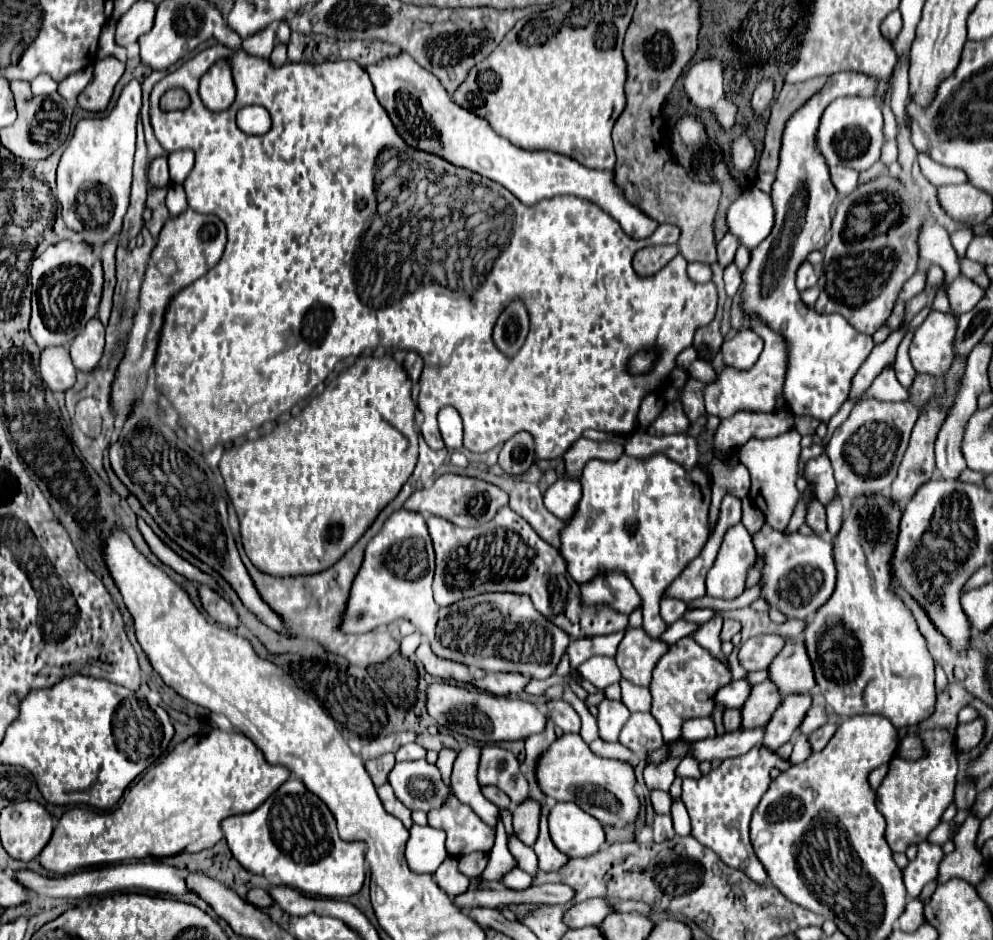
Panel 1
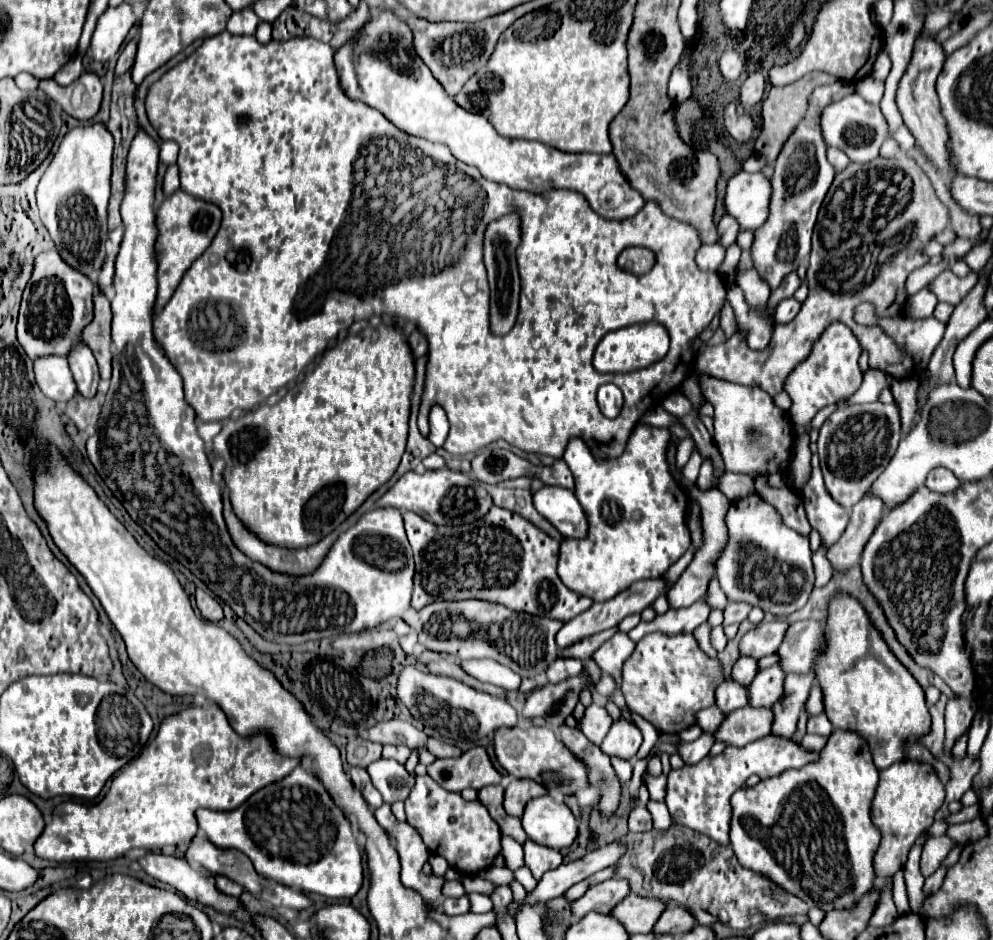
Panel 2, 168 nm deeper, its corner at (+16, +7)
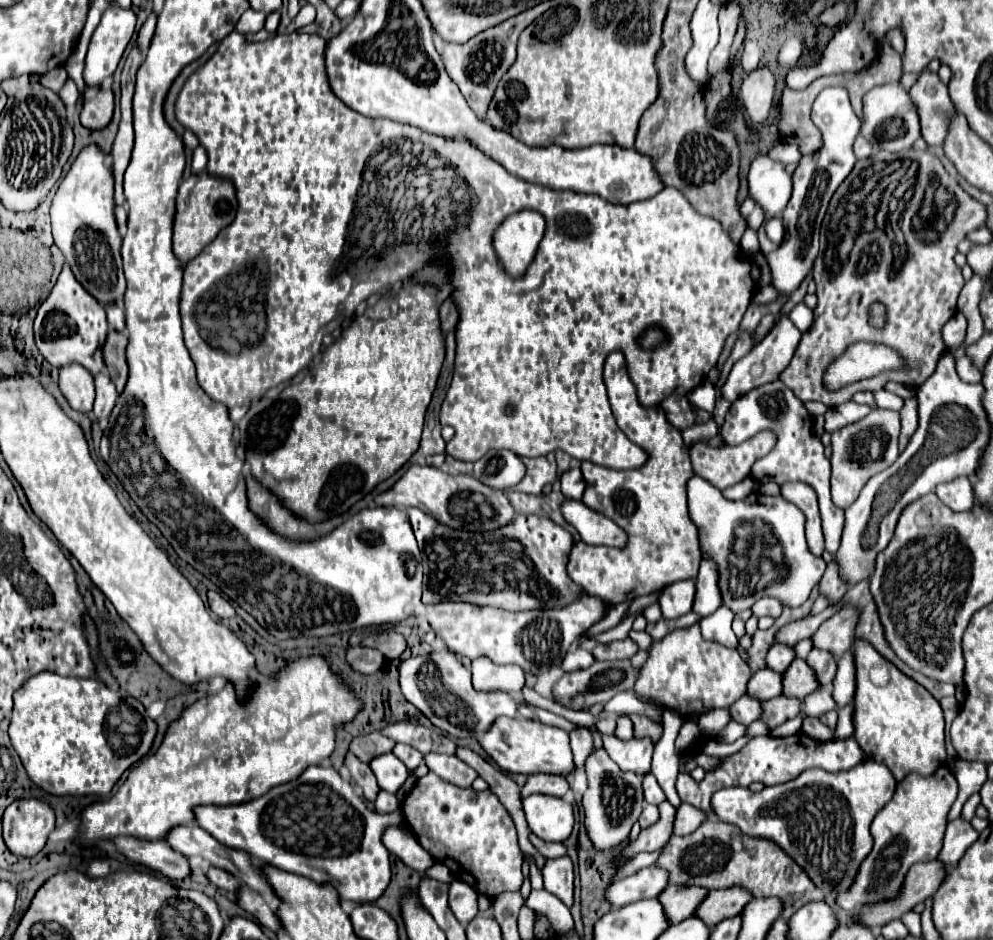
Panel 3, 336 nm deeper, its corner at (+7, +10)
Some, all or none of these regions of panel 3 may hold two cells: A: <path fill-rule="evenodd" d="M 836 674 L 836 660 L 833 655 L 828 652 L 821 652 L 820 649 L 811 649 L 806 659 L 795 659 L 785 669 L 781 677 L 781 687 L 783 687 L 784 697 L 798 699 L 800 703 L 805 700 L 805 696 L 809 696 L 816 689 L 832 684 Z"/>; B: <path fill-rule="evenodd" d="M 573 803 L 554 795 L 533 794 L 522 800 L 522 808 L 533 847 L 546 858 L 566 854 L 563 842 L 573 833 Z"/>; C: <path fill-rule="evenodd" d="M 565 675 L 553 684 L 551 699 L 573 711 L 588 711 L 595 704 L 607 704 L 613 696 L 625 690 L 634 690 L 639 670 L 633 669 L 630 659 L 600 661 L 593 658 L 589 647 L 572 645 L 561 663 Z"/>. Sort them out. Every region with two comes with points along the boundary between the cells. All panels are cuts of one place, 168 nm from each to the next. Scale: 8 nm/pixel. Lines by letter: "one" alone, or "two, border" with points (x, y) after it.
A: two, border (804, 660), (812, 671), (818, 687)
B: two, border (530, 832), (532, 831), (543, 840), (556, 841), (562, 844)
C: two, border (595, 660), (586, 668), (565, 673)

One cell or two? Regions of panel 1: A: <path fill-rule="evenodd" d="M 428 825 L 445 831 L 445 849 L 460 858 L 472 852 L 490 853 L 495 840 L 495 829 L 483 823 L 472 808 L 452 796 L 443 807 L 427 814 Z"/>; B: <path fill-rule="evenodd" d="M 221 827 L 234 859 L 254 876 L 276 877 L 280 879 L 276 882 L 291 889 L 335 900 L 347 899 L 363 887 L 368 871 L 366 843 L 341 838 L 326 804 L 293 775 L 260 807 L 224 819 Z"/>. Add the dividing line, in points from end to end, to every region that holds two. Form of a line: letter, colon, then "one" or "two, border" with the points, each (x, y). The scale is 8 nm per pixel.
A: one
B: one

